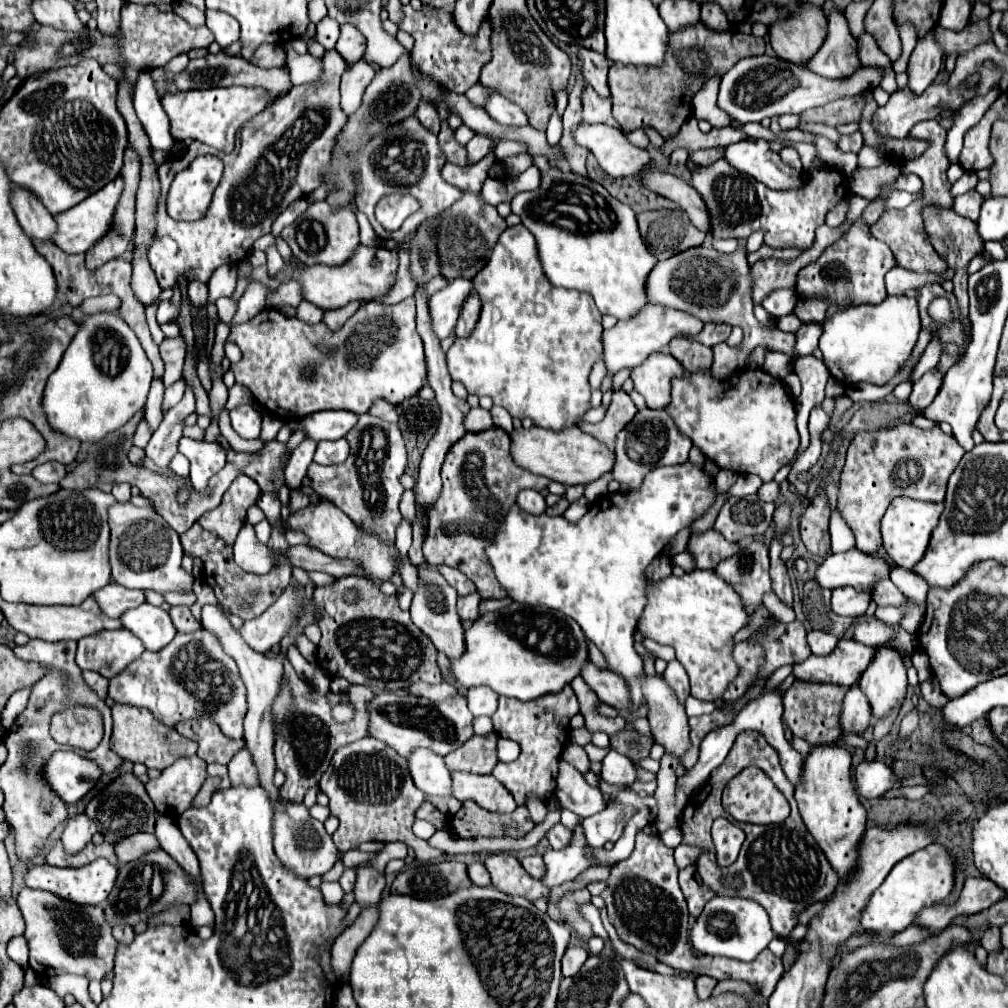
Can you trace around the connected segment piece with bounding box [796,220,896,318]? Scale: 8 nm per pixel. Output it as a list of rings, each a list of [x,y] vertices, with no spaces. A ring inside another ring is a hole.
[[[858,220],[854,226],[848,228],[848,232],[834,244],[830,244],[822,256],[802,268],[798,272],[796,280],[796,292],[800,298],[824,298],[828,300],[828,310],[826,318],[832,318],[836,312],[842,312],[844,308],[850,306],[860,306],[860,304],[878,304],[886,298],[886,288],[884,288],[884,274],[896,266],[894,256],[890,248],[872,238],[868,226]]]

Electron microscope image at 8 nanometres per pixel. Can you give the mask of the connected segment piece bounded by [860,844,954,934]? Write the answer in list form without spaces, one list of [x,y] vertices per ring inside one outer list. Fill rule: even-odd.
[[[930,844],[928,848],[922,848],[914,852],[908,858],[902,858],[886,876],[882,886],[870,896],[866,908],[860,916],[860,928],[866,932],[878,932],[878,934],[896,934],[908,928],[916,914],[930,904],[936,904],[944,900],[954,884],[954,868],[950,854],[940,844]]]

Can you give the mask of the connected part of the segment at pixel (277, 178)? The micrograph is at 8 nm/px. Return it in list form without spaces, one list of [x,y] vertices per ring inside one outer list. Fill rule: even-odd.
[[[336,50],[326,52],[322,62],[324,74],[318,82],[294,86],[286,96],[278,98],[276,104],[270,104],[242,126],[234,152],[224,154],[202,142],[192,142],[186,154],[172,156],[158,168],[160,196],[154,212],[156,232],[146,248],[146,258],[160,288],[172,288],[180,276],[188,282],[208,282],[218,266],[236,264],[238,254],[242,260],[252,250],[252,244],[270,232],[272,222],[280,212],[284,212],[294,200],[314,192],[324,182],[336,136],[344,130],[348,116],[340,108],[338,92],[346,62]],[[200,154],[216,154],[222,158],[222,180],[214,190],[204,218],[196,222],[176,222],[166,214],[166,192],[174,176]]]

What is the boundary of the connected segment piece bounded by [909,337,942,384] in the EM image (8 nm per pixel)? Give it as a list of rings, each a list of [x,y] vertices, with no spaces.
[[[933,337],[917,363],[918,365],[914,368],[909,381],[914,384],[924,375],[926,370],[934,368],[940,361],[941,353],[940,341],[938,338]]]

